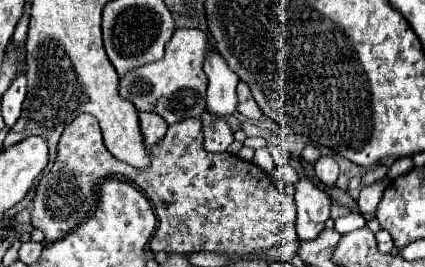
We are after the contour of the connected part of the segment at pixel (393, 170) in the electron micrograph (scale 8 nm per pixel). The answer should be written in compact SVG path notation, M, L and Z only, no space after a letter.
M397 158L397 160L391 164L391 168L389 168L389 172L387 172L387 178L393 180L393 178L405 174L405 172L407 172L407 158Z

